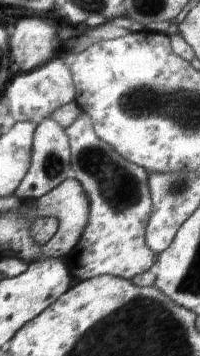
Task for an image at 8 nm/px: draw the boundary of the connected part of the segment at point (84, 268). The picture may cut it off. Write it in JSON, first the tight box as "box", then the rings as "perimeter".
{"box":[65,113,157,282],"perimeter":[[[89,113],[80,115],[66,128],[72,147],[71,168],[74,179],[82,184],[90,199],[90,220],[81,241],[65,257],[71,277],[81,282],[96,276],[110,274],[131,280],[151,270],[157,255],[146,245],[145,233],[152,217],[152,197],[148,187],[148,174],[123,159],[105,140],[99,139]]]}

